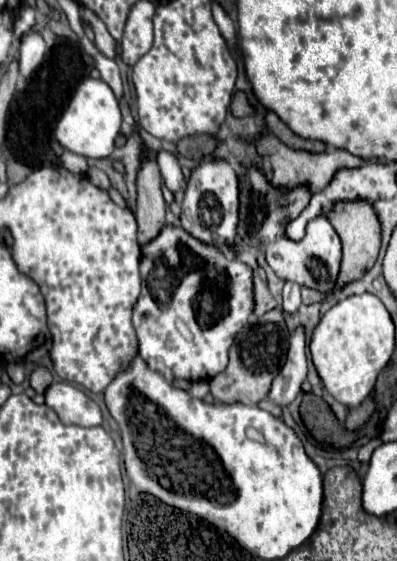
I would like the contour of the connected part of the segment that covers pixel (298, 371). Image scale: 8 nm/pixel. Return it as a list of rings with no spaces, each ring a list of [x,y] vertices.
[[[296,328],[290,336],[290,350],[288,350],[288,360],[282,366],[280,374],[274,378],[272,388],[268,398],[276,406],[288,406],[300,392],[302,382],[306,380],[306,340],[304,340],[304,330]]]

